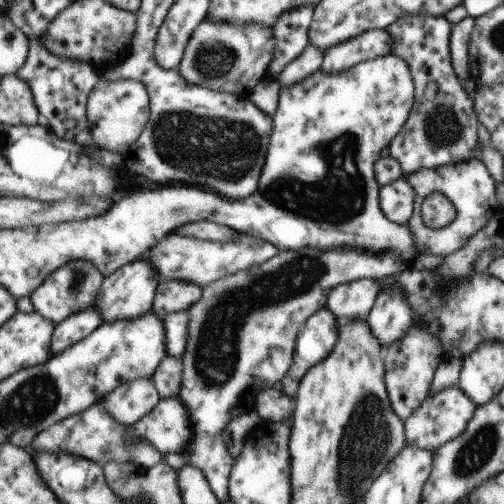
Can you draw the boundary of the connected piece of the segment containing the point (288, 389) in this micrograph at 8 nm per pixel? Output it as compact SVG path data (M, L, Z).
M326 308L306 322L306 328L300 329L294 347L294 362L281 380L282 391L294 400L297 388L308 369L324 360L334 348L339 333L338 320Z

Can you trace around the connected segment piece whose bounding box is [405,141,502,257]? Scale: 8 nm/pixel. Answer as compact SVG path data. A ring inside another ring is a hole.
M478 141L475 146L475 155L472 155L471 159L467 161L447 164L446 167L435 169L420 169L405 177L415 192L413 213L407 225L414 236L420 254L447 257L460 250L478 231L490 229L494 223L494 214L500 211L502 206L497 201L497 182L488 172L488 167L481 156L482 145ZM432 193L446 195L457 210L456 218L441 229L428 228L421 215L421 204Z

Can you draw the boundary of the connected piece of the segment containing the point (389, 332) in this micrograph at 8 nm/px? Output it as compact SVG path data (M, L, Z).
M395 283L382 288L366 320L369 330L383 348L401 341L413 325L413 312L407 296Z

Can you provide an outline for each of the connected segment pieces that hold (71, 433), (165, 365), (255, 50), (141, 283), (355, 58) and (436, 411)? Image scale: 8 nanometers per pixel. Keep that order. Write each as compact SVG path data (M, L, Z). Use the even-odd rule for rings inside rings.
M94 404L82 414L70 416L54 424L52 428L40 432L40 440L35 439L32 449L35 452L72 452L100 466L106 466L111 462L131 462L144 469L151 469L164 460L164 456L151 442L144 441L142 437L136 439L134 434L130 434L129 426L116 421L109 415L108 410L100 408L98 404Z
M167 355L152 379L161 399L178 397L183 386L183 361Z
M204 20L196 28L196 36L188 43L188 56L178 72L193 85L232 93L243 101L251 98L255 86L269 77L267 68L274 54L273 29L262 25L217 24Z
M146 258L136 259L125 264L118 271L108 275L102 284L102 291L95 300L93 308L100 310L103 322L111 323L117 320L134 320L139 316L152 312L153 302L158 296L159 272Z
M374 29L327 48L323 52L321 69L327 75L335 75L358 63L390 55L392 52L393 40L387 30Z
M458 386L432 393L432 396L425 397L424 402L403 421L406 442L434 454L440 445L454 440L466 430L468 421L474 416L476 409L475 402Z

